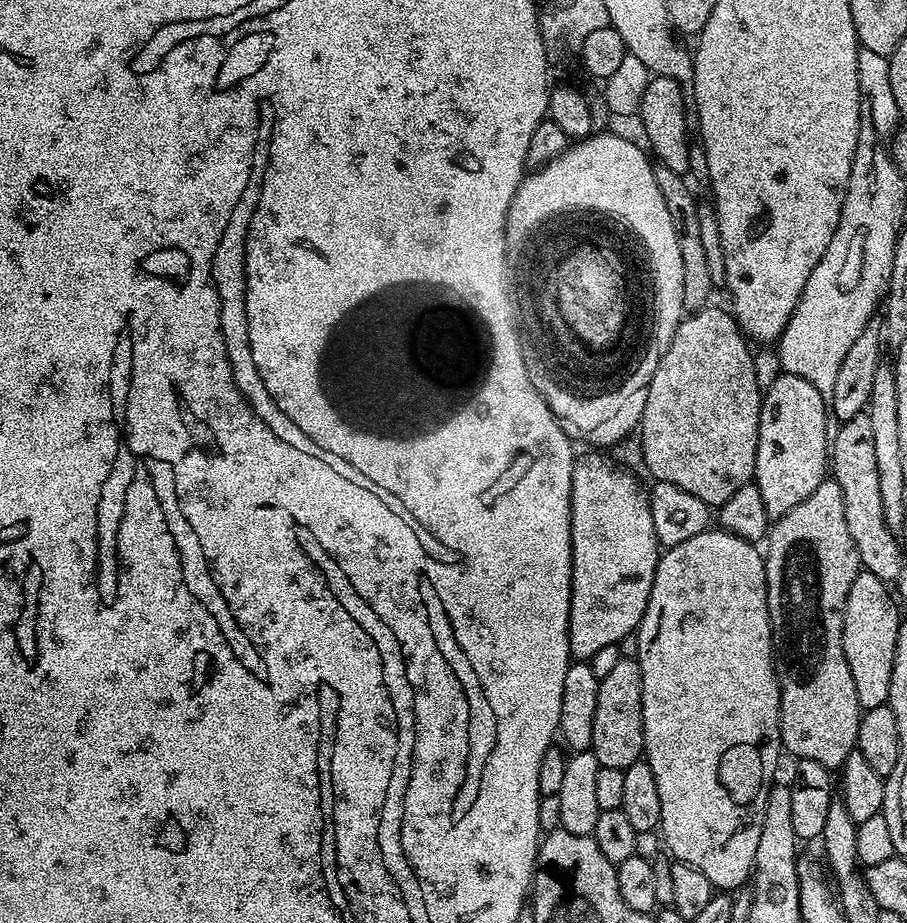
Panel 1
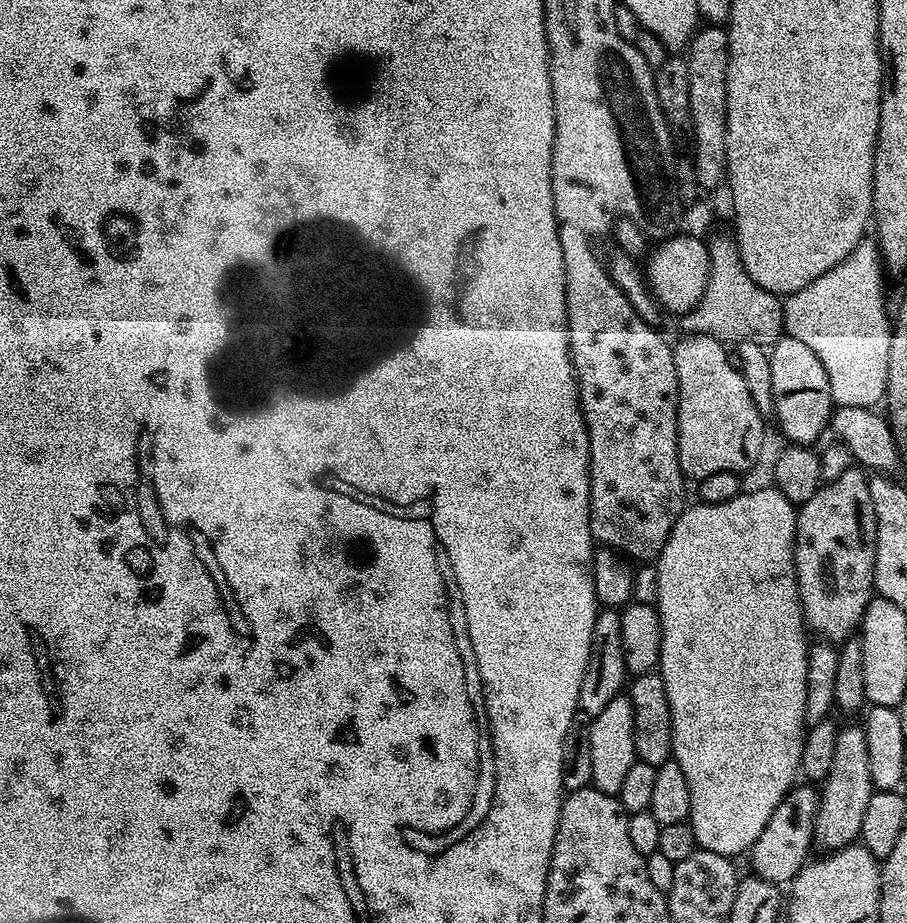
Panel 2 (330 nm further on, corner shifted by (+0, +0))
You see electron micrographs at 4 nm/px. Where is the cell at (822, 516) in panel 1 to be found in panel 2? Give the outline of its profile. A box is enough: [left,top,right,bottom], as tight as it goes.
[796,466,876,642]

